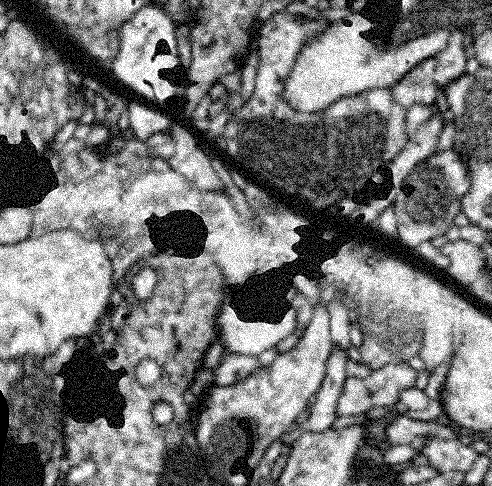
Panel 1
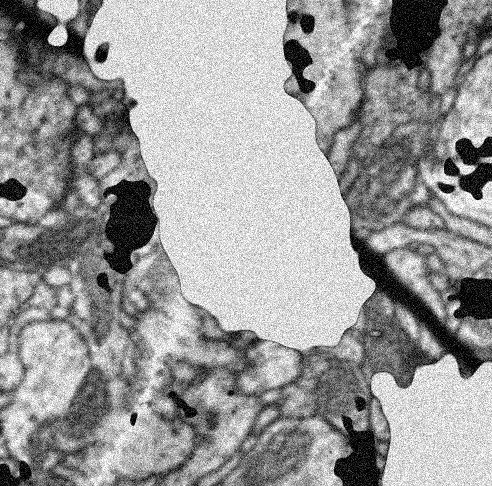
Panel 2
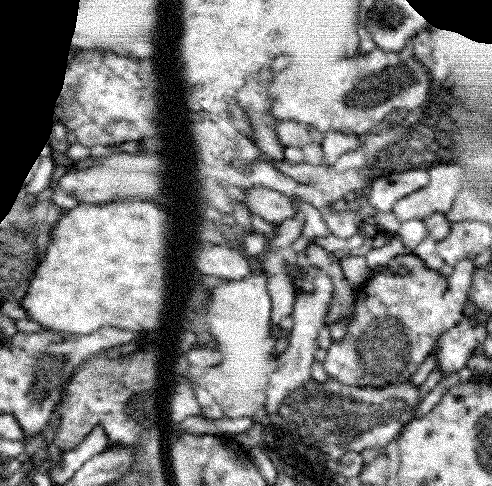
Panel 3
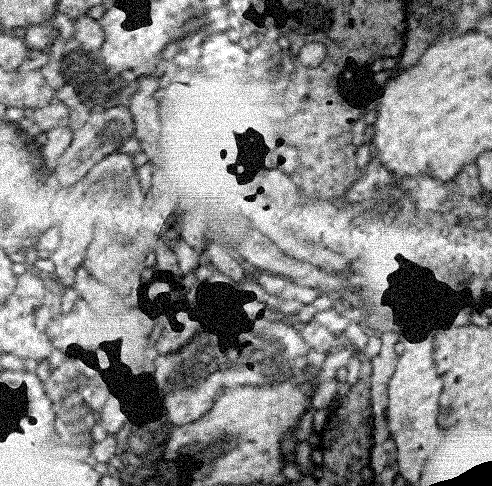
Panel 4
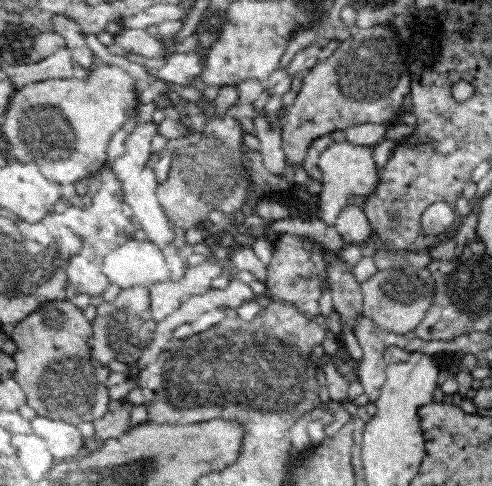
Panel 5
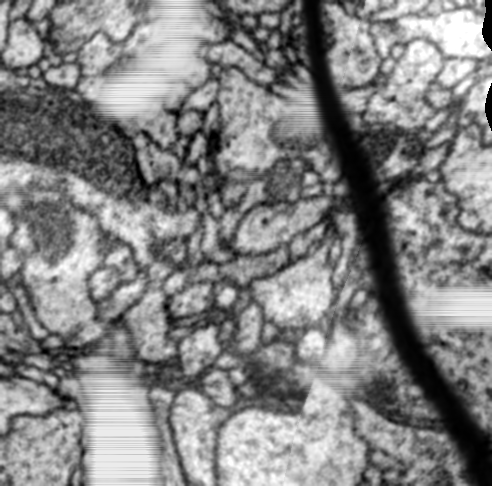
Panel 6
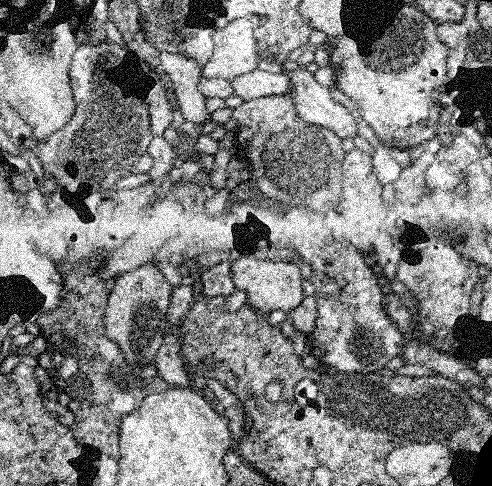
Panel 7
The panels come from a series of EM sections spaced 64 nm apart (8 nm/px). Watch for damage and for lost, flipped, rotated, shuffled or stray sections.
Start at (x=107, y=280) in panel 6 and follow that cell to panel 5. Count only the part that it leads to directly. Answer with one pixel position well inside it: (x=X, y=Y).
(x=337, y=385)

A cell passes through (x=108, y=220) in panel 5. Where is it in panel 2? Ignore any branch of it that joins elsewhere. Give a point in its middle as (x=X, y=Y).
(x=225, y=423)

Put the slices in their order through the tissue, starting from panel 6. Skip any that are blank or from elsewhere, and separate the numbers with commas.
6, 3, 2, 4, 7, 1, 5

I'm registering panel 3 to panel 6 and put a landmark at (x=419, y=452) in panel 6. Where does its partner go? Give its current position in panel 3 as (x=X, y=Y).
(x=45, y=366)

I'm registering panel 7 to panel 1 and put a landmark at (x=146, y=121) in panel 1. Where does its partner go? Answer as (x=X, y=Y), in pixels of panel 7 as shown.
(x=58, y=293)

